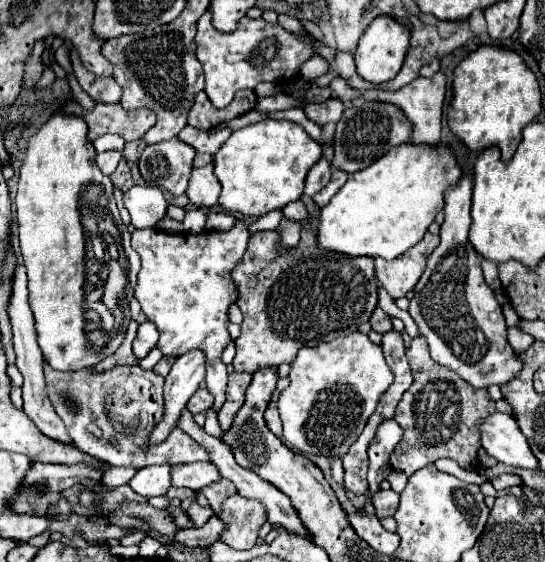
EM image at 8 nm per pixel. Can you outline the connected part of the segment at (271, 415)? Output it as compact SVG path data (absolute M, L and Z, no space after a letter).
M268 406L268 410L264 412L264 420L266 420L266 426L270 432L274 432L276 436L282 436L282 422L280 422L276 406Z

